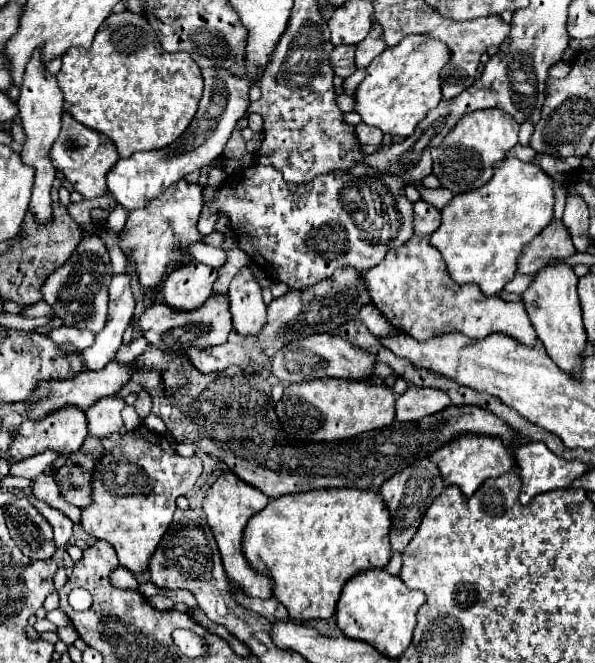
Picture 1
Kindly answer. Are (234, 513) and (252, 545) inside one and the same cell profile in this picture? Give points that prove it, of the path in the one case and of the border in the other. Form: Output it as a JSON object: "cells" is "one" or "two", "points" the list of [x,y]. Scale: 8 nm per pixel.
{"cells":"two","points":[[270,499],[269,504],[247,522],[241,546],[243,556],[245,556],[254,571],[268,576],[272,580],[273,597]]}

